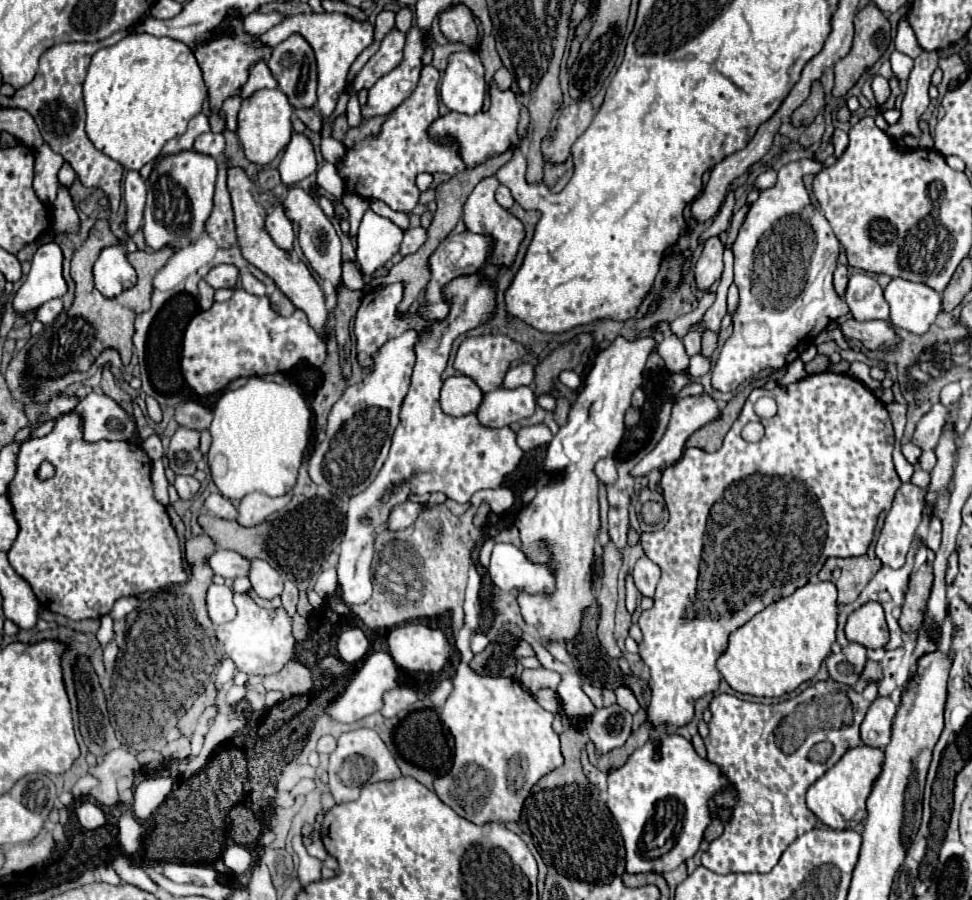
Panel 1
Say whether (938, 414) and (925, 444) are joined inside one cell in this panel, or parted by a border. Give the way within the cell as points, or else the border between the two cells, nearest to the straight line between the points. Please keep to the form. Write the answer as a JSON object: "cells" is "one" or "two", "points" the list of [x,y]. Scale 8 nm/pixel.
{"cells":"one","points":[[923,439]]}

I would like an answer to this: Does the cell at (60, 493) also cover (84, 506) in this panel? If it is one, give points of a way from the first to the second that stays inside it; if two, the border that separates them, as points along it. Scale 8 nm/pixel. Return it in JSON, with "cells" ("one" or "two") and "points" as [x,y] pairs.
{"cells":"one","points":[[76,503]]}

